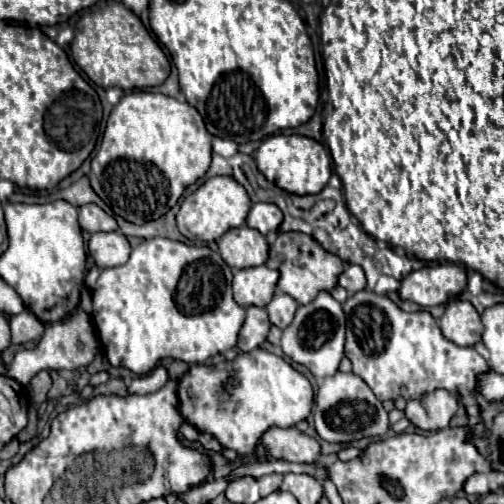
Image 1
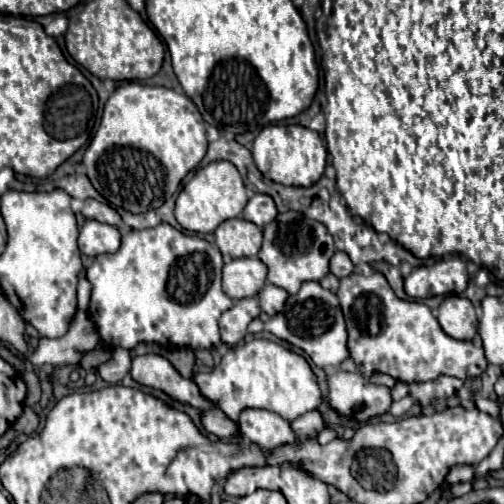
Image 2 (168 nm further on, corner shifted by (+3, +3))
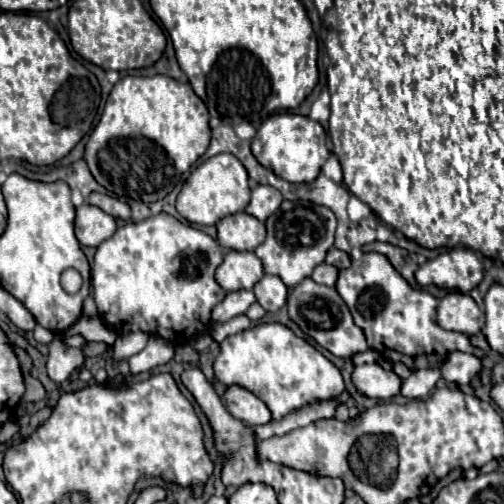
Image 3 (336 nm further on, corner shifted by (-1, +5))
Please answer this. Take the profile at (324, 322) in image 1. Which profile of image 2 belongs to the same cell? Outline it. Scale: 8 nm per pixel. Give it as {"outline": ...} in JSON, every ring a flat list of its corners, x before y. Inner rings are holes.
{"outline":[[316,281,304,283,296,295,290,295,282,313,274,315,264,327,266,331,274,333,278,339,302,349,322,369,336,367,348,357,348,349,346,349,348,333,346,333,338,297]]}

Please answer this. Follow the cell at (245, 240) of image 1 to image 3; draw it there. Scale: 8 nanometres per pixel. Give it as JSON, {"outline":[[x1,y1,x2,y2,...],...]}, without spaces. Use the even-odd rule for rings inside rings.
{"outline":[[234,213,216,223,218,243,234,251,254,251,266,239,266,227,248,213]]}

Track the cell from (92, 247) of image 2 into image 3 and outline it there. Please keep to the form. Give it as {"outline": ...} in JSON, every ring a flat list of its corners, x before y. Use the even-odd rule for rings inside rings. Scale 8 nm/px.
{"outline":[[82,203,76,207,76,219,74,219,74,233,78,241,86,247,98,247,106,237,112,237,116,229,116,219,104,213,102,209]]}

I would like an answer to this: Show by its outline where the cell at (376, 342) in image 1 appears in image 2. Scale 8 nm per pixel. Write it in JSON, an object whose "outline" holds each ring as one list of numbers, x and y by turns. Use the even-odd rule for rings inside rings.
{"outline":[[352,273,340,279,336,295,346,319,350,359,354,359,364,377,384,373,396,381,422,383,436,379,438,375,450,375,468,381,480,377,488,367,482,347,472,345,472,341,456,341,448,337,430,307,398,299,380,273,372,273,370,277]]}

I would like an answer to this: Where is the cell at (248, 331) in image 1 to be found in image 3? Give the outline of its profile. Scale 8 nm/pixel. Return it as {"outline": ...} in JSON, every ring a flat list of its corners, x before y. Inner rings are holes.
{"outline":[[232,291,212,309,212,321,218,323,218,321,228,321,236,315,242,315,254,301,256,297,252,291]]}

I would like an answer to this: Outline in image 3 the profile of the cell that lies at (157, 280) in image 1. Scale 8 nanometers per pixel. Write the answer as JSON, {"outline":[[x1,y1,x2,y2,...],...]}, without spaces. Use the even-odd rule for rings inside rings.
{"outline":[[158,213,138,223,128,223,116,229,116,233,96,247,94,267,92,267,92,287,98,311,102,311,104,321,118,333,146,331,160,335,172,343,184,337,208,333,212,327,210,311,222,301,226,291,216,283,214,271,222,263,222,251,216,239,206,235,192,225,180,223,168,213]]}

